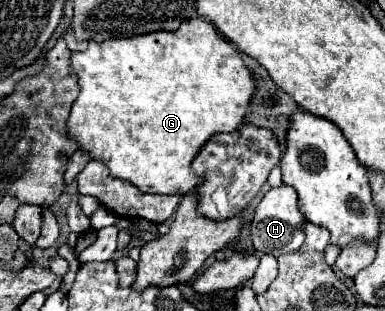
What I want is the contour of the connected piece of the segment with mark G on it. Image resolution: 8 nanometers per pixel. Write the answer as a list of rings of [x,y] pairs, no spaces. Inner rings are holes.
[[[195,17],[189,21],[181,23],[181,29],[177,29],[177,33],[147,33],[145,37],[133,37],[133,39],[107,39],[105,43],[95,43],[89,41],[87,51],[83,53],[73,53],[71,55],[71,73],[77,77],[79,83],[79,97],[73,103],[71,109],[71,117],[69,117],[69,139],[73,139],[81,151],[85,151],[89,155],[89,159],[101,159],[111,177],[117,179],[127,179],[131,181],[137,189],[141,189],[143,193],[161,193],[161,195],[175,195],[175,193],[189,193],[195,189],[197,183],[201,183],[201,179],[191,171],[191,161],[197,155],[197,151],[201,149],[201,145],[215,133],[227,131],[231,133],[231,129],[237,129],[243,123],[243,115],[247,111],[247,103],[251,99],[251,93],[255,91],[253,85],[253,77],[251,71],[243,65],[239,53],[231,47],[229,41],[225,41],[215,27],[205,21],[203,17]]]

